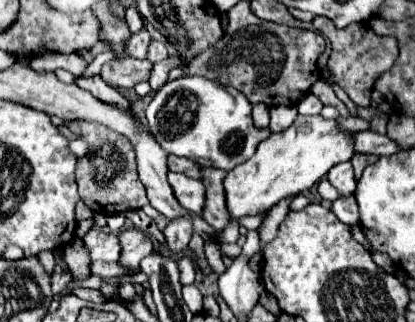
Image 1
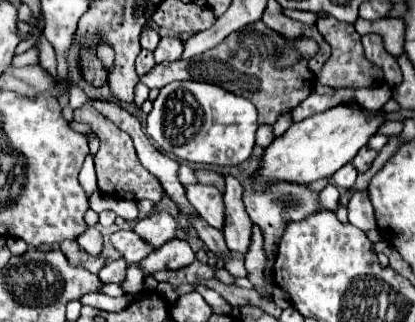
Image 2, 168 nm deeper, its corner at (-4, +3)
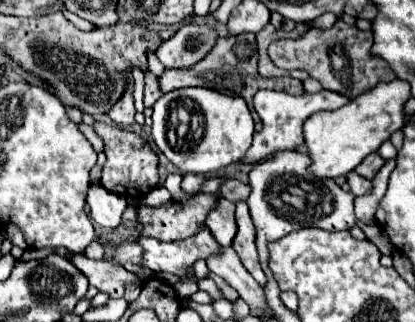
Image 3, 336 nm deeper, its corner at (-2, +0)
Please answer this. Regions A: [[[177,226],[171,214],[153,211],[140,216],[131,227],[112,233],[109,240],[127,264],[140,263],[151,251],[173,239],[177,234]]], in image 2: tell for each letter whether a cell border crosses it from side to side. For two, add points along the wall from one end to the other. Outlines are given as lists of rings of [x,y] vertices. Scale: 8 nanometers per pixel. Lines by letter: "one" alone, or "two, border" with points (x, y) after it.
A: two, border (131, 226), (141, 238), (153, 249)

